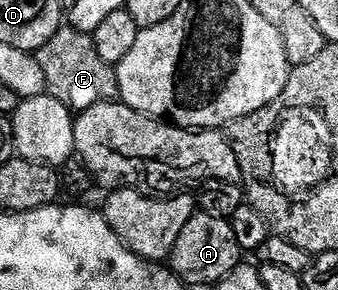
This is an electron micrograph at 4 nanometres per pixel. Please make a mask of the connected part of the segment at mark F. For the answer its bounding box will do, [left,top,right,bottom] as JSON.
[34,26,119,113]

